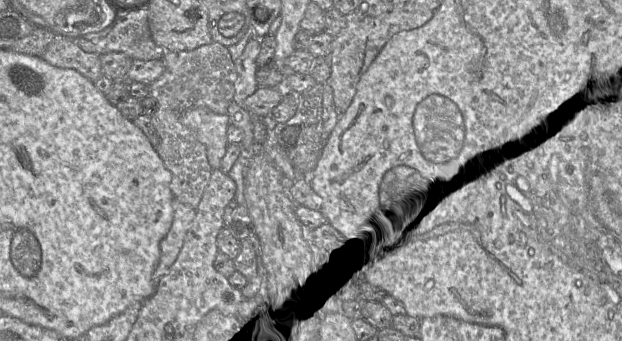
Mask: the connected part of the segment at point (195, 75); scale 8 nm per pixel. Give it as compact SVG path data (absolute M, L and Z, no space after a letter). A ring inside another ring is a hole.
M216 42L193 50L165 51L162 60L165 66L163 73L149 85L149 94L155 99L155 110L150 117L160 138L157 153L172 174L170 190L174 198L197 209L213 169L205 146L181 123L180 115L195 107L226 114L233 102L237 72L228 48Z

